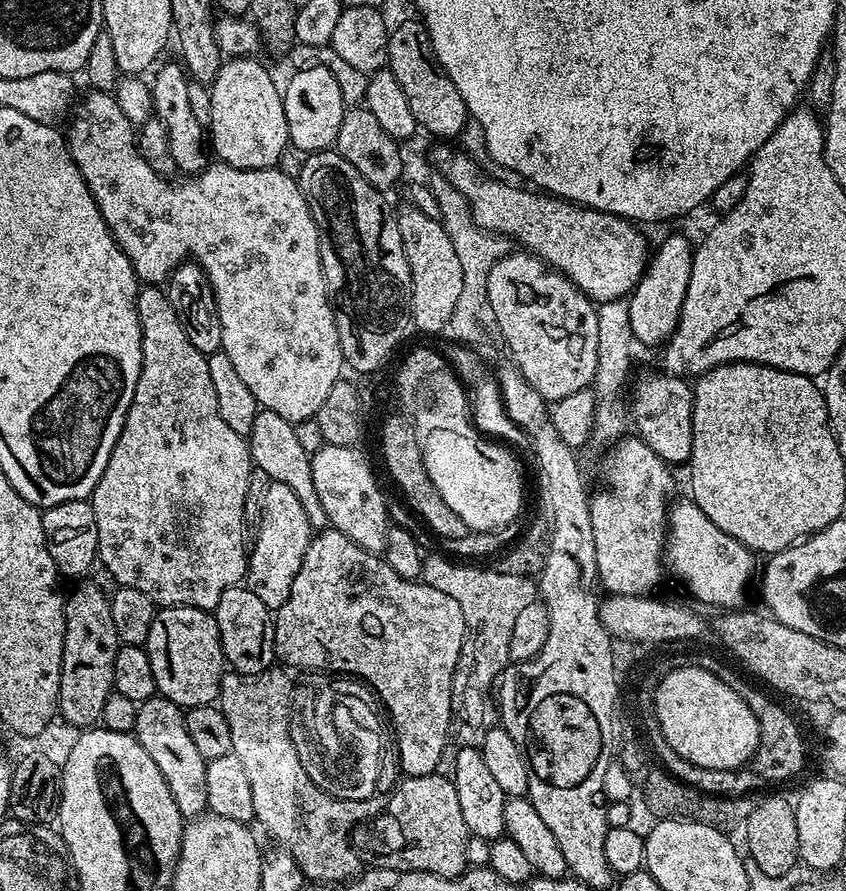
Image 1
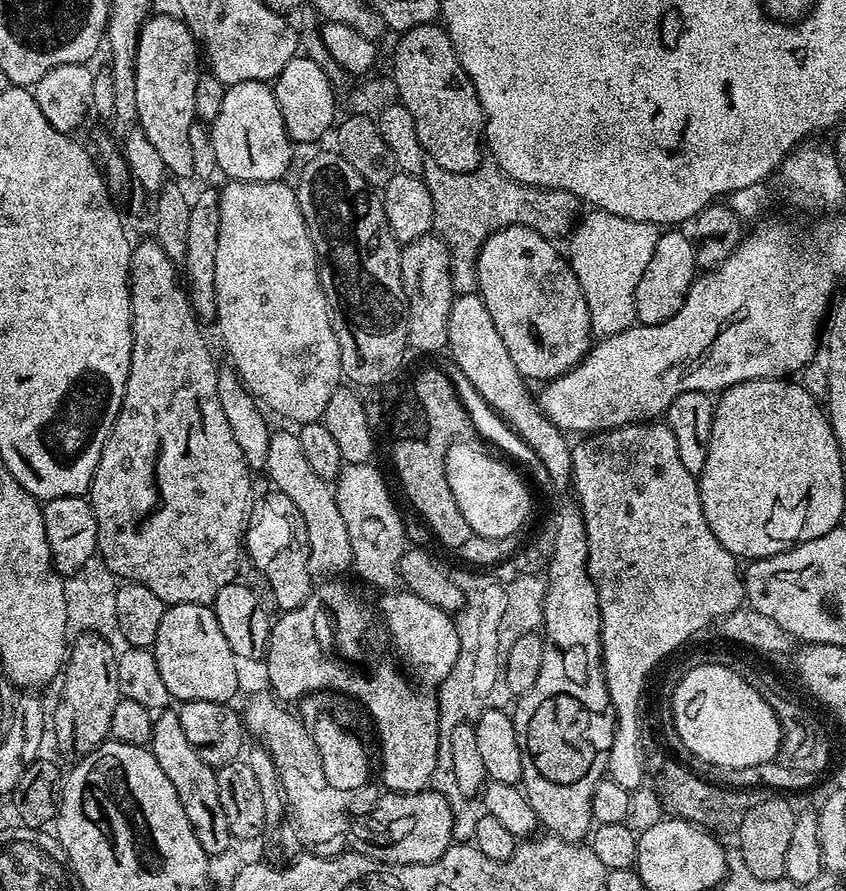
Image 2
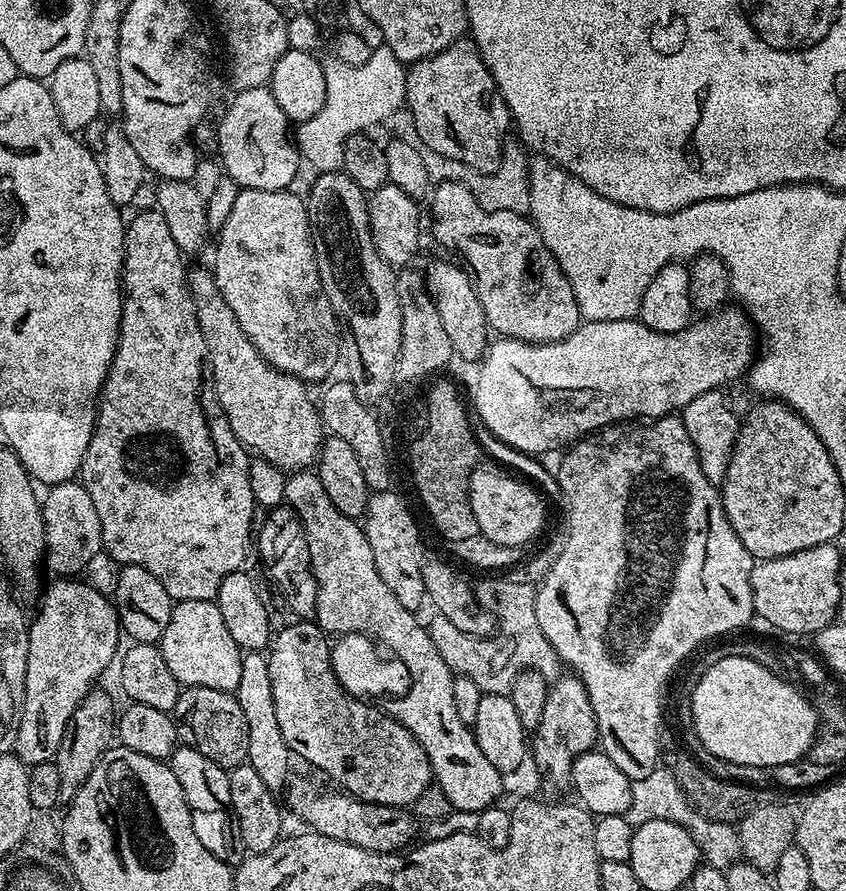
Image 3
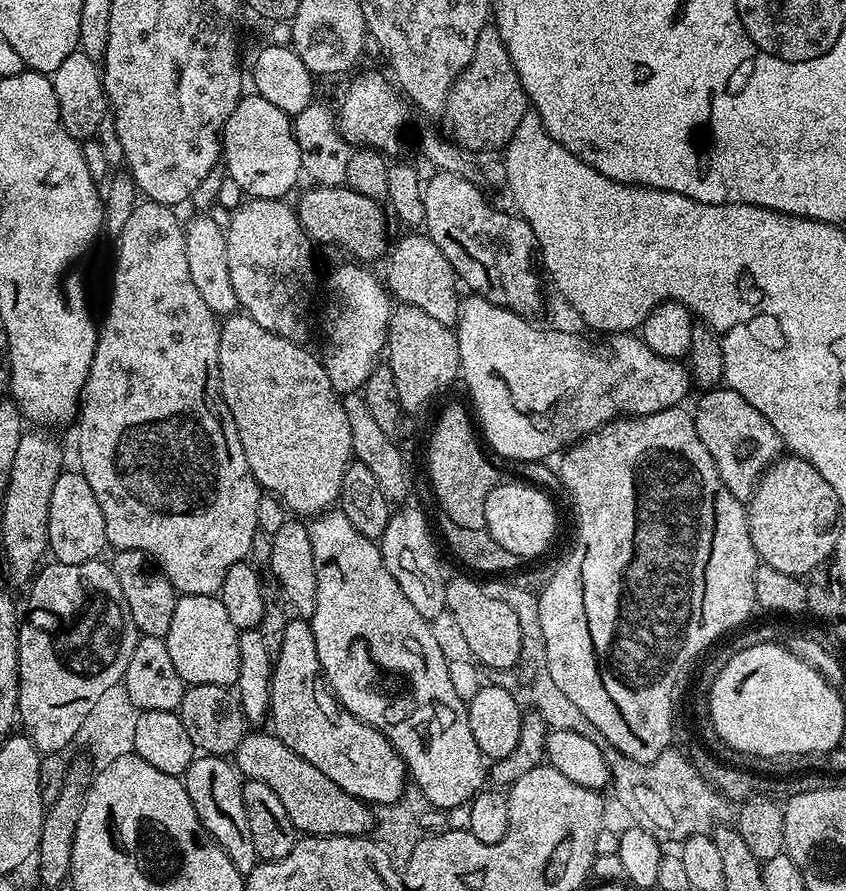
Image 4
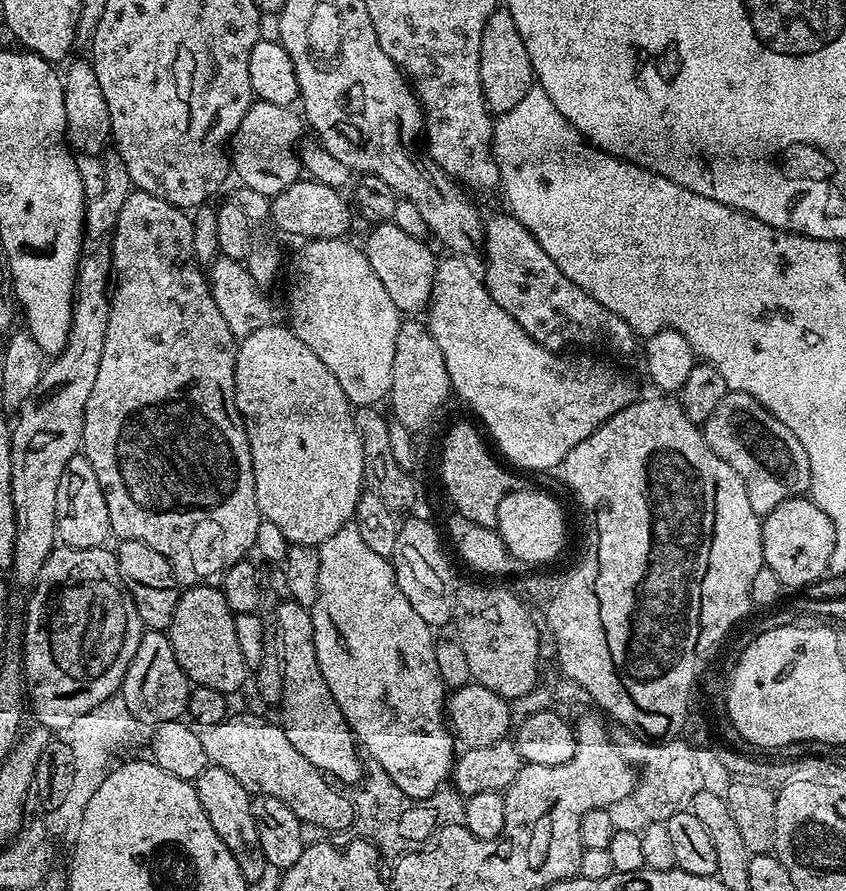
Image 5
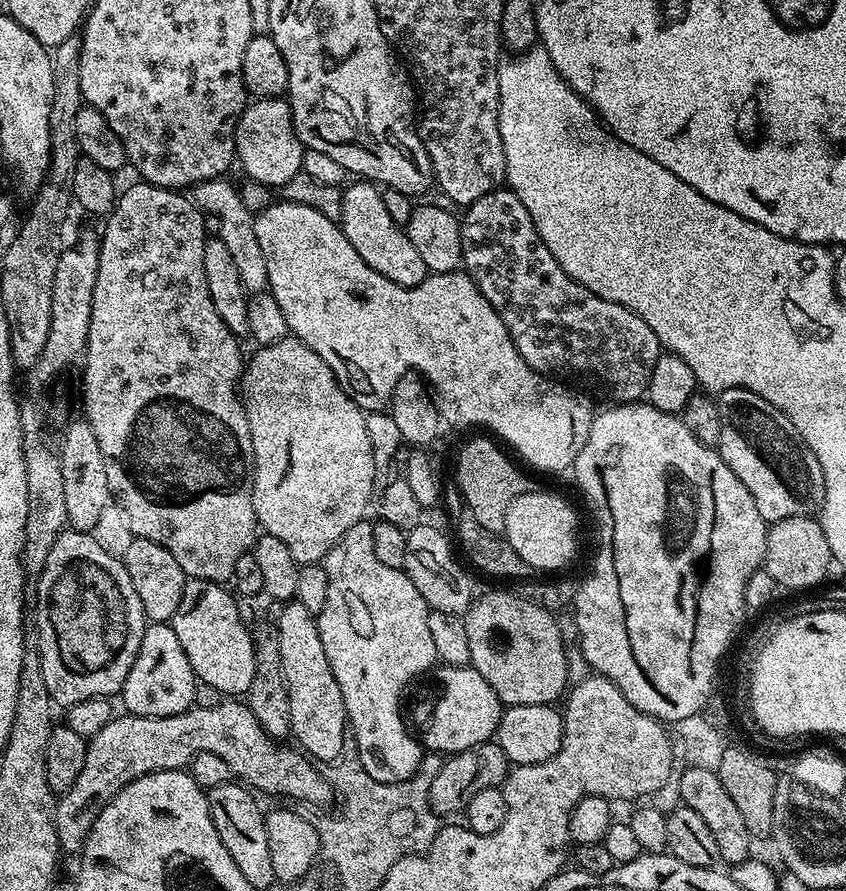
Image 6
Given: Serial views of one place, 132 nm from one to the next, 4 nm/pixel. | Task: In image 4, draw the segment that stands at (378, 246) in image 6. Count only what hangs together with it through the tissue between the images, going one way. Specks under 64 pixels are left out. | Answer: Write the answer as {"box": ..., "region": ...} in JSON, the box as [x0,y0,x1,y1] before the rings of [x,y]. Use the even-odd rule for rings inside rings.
{"box":[386,234,462,326],"region":[[[427,234],[404,236],[397,244],[395,241],[387,253],[387,260],[388,280],[386,276],[386,288],[393,297],[395,297],[394,295],[397,296],[395,299],[399,303],[418,306],[418,310],[430,314],[430,318],[434,318],[434,322],[442,322],[449,326],[455,325],[456,319],[460,316],[460,302],[462,299],[462,292],[456,289],[458,277],[456,271],[450,266],[450,262],[446,262],[446,254],[442,254],[442,250],[438,250],[438,246],[434,246],[434,242]]]}

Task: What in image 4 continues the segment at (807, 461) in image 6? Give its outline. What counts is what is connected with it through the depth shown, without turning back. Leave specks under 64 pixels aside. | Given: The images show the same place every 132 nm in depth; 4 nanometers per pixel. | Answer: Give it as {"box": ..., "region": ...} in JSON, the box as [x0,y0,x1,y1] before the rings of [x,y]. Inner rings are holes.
{"box":[694,386,785,502],"region":[[[719,386],[705,391],[700,397],[700,405],[694,408],[698,438],[702,438],[702,446],[710,450],[710,458],[714,458],[714,466],[718,466],[718,478],[722,478],[722,486],[726,486],[734,498],[747,502],[756,493],[756,484],[769,464],[779,460],[785,451],[784,439],[734,389]]]}

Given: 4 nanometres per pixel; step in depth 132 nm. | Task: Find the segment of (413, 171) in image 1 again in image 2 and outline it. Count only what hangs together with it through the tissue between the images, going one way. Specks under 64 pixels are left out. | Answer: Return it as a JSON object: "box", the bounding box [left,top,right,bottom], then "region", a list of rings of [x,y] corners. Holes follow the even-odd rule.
{"box":[422,159,582,294],"region":[[[425,159],[422,179],[428,185],[434,202],[432,227],[448,246],[452,291],[456,294],[476,292],[476,259],[481,246],[498,230],[521,224],[535,228],[548,240],[560,242],[573,231],[572,216],[581,215],[582,201],[566,190],[536,188],[533,184],[519,184],[501,168],[481,166],[474,172],[442,170],[438,162]]]}

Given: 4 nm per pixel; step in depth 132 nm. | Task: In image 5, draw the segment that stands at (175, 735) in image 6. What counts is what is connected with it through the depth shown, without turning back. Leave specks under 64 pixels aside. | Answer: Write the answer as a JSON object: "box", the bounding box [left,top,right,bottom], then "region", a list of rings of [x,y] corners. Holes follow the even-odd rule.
{"box":[200,714,355,832],"region":[[[232,714],[222,722],[203,729],[200,737],[209,761],[215,767],[234,774],[234,778],[238,778],[252,796],[269,796],[278,798],[278,802],[286,802],[301,825],[313,824],[328,832],[344,832],[355,825],[353,797],[343,796],[339,792],[341,789],[329,777],[319,772],[303,754],[298,754],[298,750],[290,746],[290,738],[286,738],[279,723],[267,724],[260,716]]]}

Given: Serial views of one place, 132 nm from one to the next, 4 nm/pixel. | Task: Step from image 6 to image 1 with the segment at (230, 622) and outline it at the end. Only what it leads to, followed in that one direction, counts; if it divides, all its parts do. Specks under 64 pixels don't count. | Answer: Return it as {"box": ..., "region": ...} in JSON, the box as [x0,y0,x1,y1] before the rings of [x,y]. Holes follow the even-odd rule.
{"box":[146,606,226,710],"region":[[[190,606],[160,608],[154,622],[150,622],[150,638],[146,647],[159,695],[185,710],[219,701],[226,661],[218,622],[211,611]]]}

